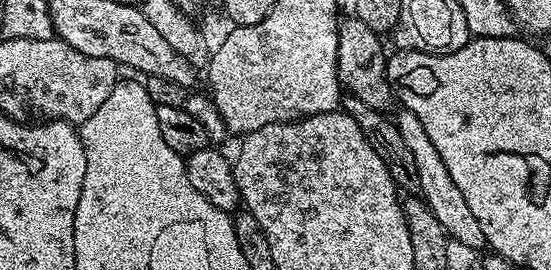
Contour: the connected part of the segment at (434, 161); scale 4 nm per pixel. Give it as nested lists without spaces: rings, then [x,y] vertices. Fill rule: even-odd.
[[[402,108],[400,112],[401,114],[395,117],[395,124],[399,135],[403,135],[411,155],[415,157],[415,167],[417,168],[415,185],[416,188],[421,188],[419,190],[421,200],[427,203],[427,207],[431,207],[435,219],[439,219],[446,235],[465,243],[468,247],[484,250],[486,244],[483,230],[479,228],[479,223],[475,223],[475,215],[471,212],[471,207],[467,207],[467,199],[463,199],[459,187],[455,187],[455,183],[451,179],[451,171],[447,171],[443,158],[439,156],[439,151],[435,151],[435,143],[431,143],[427,130],[423,128],[423,123],[419,123],[419,119],[415,119],[415,115],[410,109]]]

